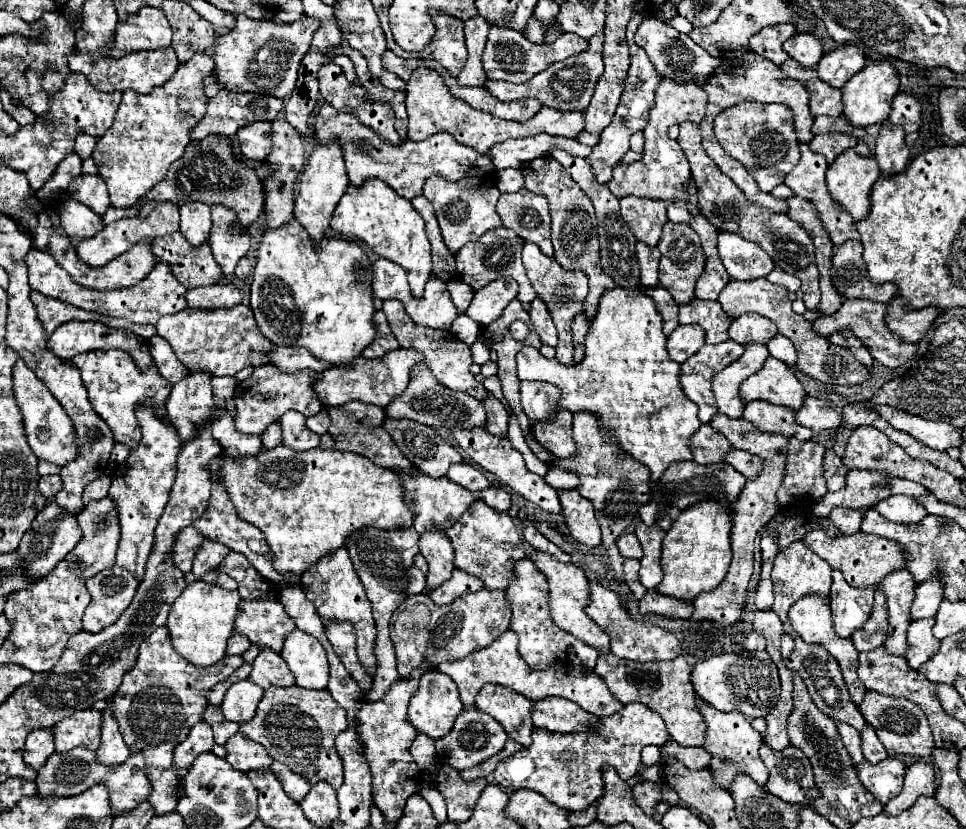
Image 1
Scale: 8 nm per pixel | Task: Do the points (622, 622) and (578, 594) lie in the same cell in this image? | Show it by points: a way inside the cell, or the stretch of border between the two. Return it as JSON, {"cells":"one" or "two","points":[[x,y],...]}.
{"cells":"two","points":[[590,582],[589,603],[586,605],[585,612],[606,635],[609,635],[610,651]]}

